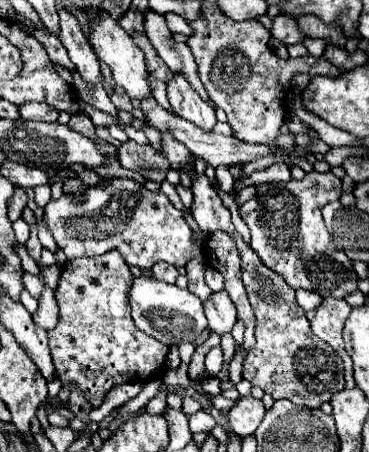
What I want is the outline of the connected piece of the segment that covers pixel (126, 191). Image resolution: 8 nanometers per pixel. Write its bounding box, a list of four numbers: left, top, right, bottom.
[44,178,202,270]

